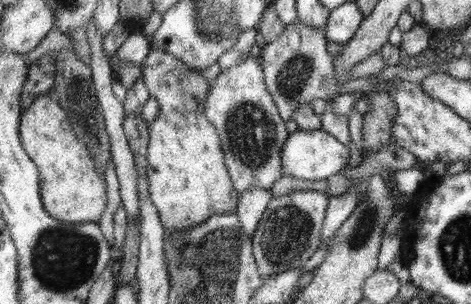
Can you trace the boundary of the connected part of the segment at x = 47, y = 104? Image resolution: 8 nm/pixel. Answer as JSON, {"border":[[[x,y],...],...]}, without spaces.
{"border":[[[40,95],[27,109],[23,109],[20,140],[40,170],[40,195],[45,211],[65,223],[99,221],[107,207],[105,181],[95,171],[91,152],[74,131],[67,112],[54,96]]]}

